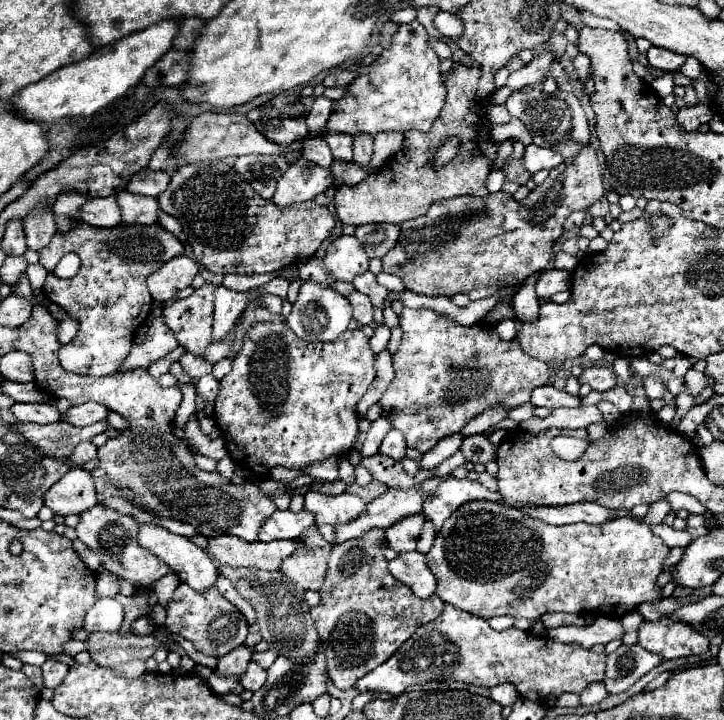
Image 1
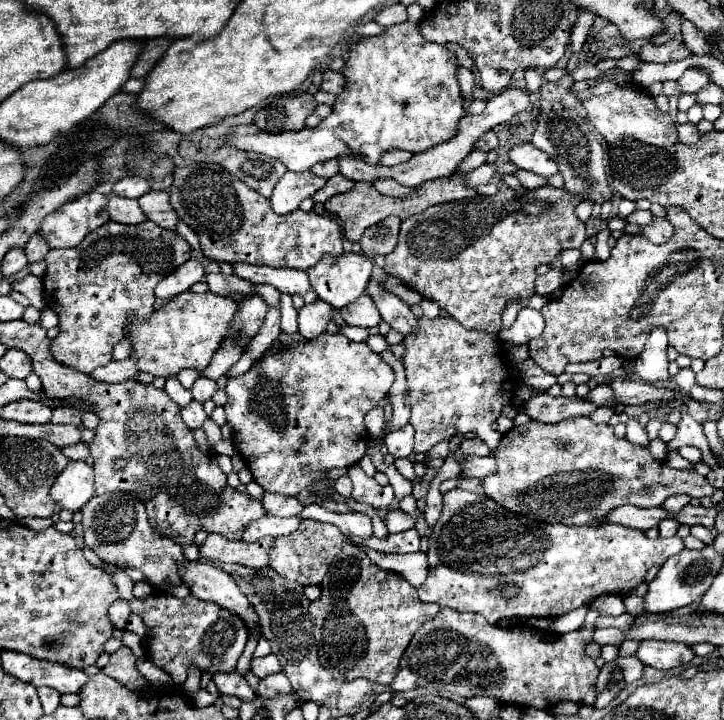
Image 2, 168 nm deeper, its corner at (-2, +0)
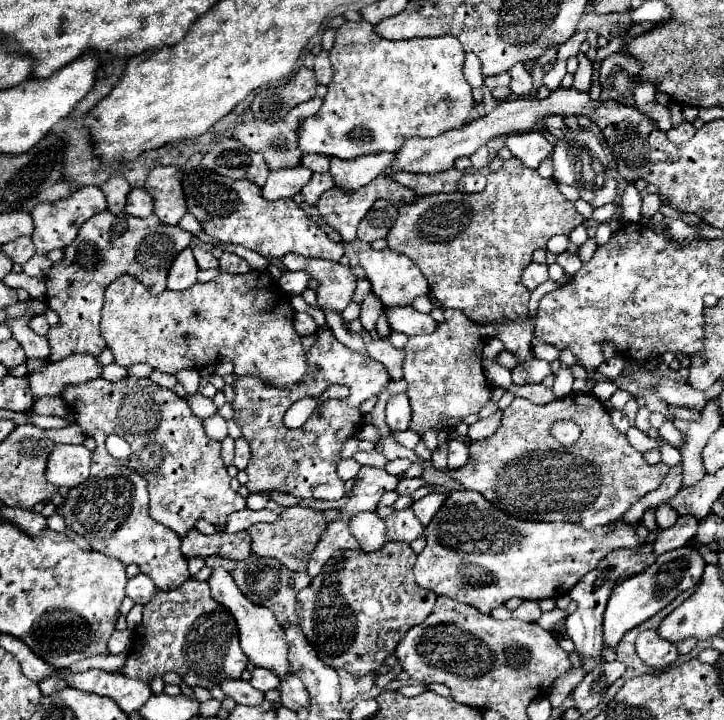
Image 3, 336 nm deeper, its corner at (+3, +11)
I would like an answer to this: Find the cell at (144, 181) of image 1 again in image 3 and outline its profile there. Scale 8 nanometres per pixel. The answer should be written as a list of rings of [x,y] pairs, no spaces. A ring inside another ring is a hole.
[[[111,176],[103,186],[101,186],[105,198],[107,198],[107,210],[113,214],[121,214],[127,202],[127,194],[131,192],[131,186],[123,176]]]

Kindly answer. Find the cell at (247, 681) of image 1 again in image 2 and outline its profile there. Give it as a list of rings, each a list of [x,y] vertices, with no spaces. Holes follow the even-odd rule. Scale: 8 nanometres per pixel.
[[[280,671],[276,675],[268,675],[264,677],[260,683],[258,683],[258,695],[262,697],[272,697],[276,693],[290,693],[292,691],[292,685],[288,681],[288,677]]]

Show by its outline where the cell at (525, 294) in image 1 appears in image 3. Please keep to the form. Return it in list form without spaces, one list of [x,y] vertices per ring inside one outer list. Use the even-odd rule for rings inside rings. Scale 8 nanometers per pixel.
[[[525,318],[523,322],[509,322],[509,324],[493,324],[499,330],[499,340],[505,344],[505,350],[511,352],[519,364],[531,360],[531,336],[533,336],[533,322]]]

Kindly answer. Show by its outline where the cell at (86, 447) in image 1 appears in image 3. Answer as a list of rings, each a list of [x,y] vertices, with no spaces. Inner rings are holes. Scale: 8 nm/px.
[[[69,424],[67,428],[61,430],[45,430],[45,436],[59,444],[81,444],[85,438],[83,430],[77,424]]]

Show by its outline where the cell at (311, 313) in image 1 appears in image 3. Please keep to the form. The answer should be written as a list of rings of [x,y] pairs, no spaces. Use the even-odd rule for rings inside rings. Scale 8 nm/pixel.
[[[295,312],[295,330],[299,336],[311,336],[317,332],[317,324],[309,314]]]

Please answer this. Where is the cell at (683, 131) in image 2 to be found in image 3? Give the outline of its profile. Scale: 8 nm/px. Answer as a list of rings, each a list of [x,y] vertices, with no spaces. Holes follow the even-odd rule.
[[[683,122],[681,126],[671,128],[671,130],[667,132],[667,138],[669,138],[673,144],[683,144],[683,142],[691,140],[693,134],[695,134],[695,128],[693,128],[689,122]]]

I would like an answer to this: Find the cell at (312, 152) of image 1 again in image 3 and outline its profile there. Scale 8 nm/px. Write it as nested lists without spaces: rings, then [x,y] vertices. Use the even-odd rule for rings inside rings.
[[[307,154],[307,156],[303,156],[303,164],[307,168],[311,168],[311,172],[329,172],[329,156]]]

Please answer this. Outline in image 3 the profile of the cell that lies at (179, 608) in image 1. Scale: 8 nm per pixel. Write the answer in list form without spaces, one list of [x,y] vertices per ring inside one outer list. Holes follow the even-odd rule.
[[[189,578],[183,586],[157,596],[145,606],[141,626],[133,632],[131,658],[117,670],[127,678],[151,682],[165,672],[177,672],[187,686],[201,686],[211,690],[221,680],[239,680],[247,668],[247,656],[239,646],[239,630],[235,618],[217,604],[209,594],[209,584]]]

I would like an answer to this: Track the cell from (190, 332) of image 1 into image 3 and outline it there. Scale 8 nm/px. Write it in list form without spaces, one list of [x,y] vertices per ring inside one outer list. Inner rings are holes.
[[[251,270],[247,274],[219,274],[211,282],[197,282],[189,290],[163,294],[151,294],[133,276],[119,276],[105,290],[105,304],[101,314],[101,336],[113,350],[115,364],[129,368],[131,364],[143,362],[165,374],[177,374],[183,368],[201,370],[207,364],[217,364],[229,360],[235,366],[235,376],[257,376],[265,384],[275,388],[293,388],[303,382],[307,372],[305,350],[301,338],[293,328],[293,306],[291,296],[279,288],[279,284],[269,276],[267,270]]]

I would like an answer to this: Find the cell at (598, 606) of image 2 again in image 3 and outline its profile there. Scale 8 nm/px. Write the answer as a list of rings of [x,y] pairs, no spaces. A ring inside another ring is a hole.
[[[683,546],[683,548],[661,554],[651,568],[647,568],[645,572],[633,576],[631,580],[625,580],[619,586],[615,586],[615,590],[609,598],[609,604],[605,608],[605,614],[603,614],[603,644],[605,644],[605,648],[615,650],[619,640],[629,630],[637,628],[639,624],[643,624],[645,620],[649,620],[651,616],[661,612],[683,590],[697,586],[701,580],[703,568],[705,568],[703,556],[697,550],[693,550],[691,546]]]

